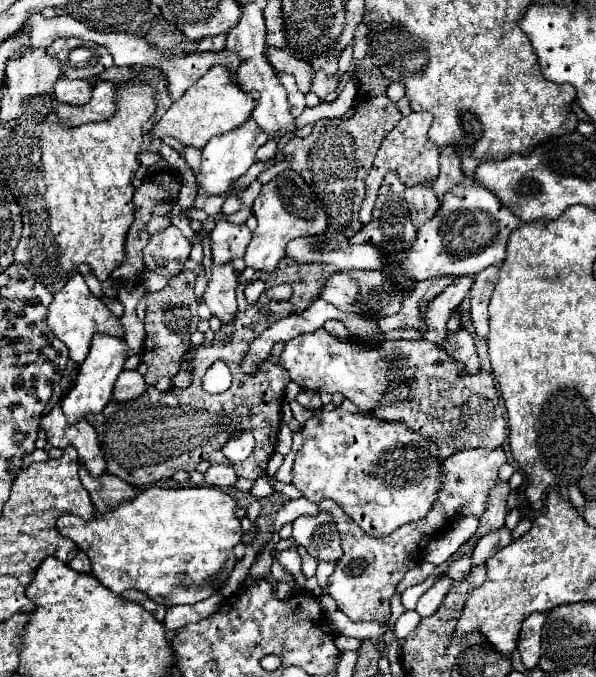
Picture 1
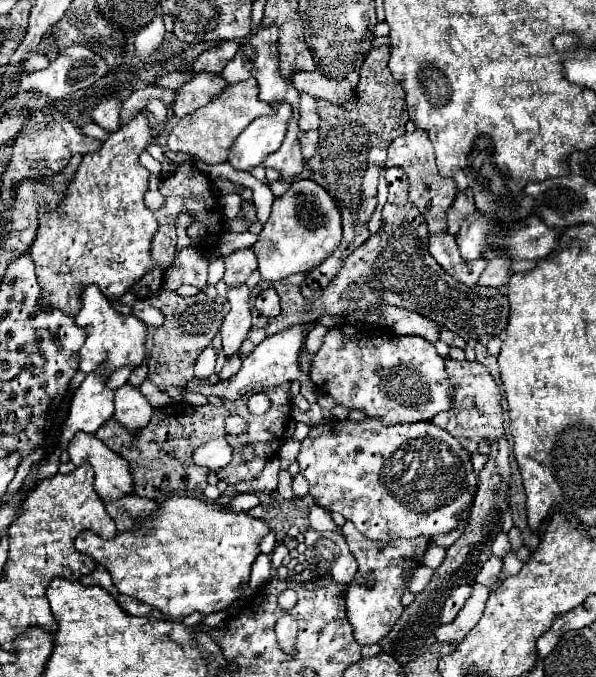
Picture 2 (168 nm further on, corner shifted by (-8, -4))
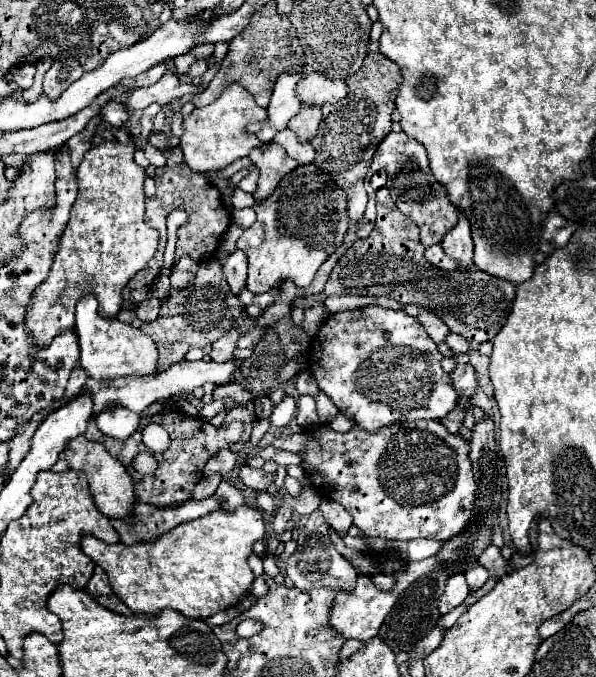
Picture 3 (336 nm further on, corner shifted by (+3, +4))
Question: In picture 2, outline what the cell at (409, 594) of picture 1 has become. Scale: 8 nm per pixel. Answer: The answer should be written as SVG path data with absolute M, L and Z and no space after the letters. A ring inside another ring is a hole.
M505 532L495 536L495 540L493 540L493 554L497 558L505 558L509 554L509 542L507 542L507 534Z

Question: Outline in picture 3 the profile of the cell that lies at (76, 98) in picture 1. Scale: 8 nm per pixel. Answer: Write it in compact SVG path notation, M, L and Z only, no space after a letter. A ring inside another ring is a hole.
M114 100L106 102L106 104L100 108L98 116L100 116L104 122L112 124L114 128L124 126L124 124L128 122L128 118L130 118L130 114L128 114L126 106L124 106L124 104L118 104L118 102L114 102Z

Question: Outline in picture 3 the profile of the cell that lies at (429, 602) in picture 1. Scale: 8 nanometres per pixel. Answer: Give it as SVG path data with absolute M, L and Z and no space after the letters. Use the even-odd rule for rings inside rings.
M452 574L446 582L446 590L438 600L438 610L440 614L448 614L452 608L456 608L464 598L468 596L470 588L466 584L466 578L462 574Z

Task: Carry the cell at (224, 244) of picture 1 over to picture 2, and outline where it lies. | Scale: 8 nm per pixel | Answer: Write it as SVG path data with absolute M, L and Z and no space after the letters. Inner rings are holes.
M251 248L245 250L237 250L231 256L225 258L225 276L223 282L227 286L239 286L245 284L245 280L249 278L249 274L257 270L257 258L253 254Z

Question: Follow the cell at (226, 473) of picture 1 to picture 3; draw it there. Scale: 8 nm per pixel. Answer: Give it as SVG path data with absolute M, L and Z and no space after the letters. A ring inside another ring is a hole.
M242 464L238 468L238 478L242 480L244 486L256 490L256 492L264 492L268 490L268 486L274 482L274 476L264 472L262 468L250 468L248 464Z

